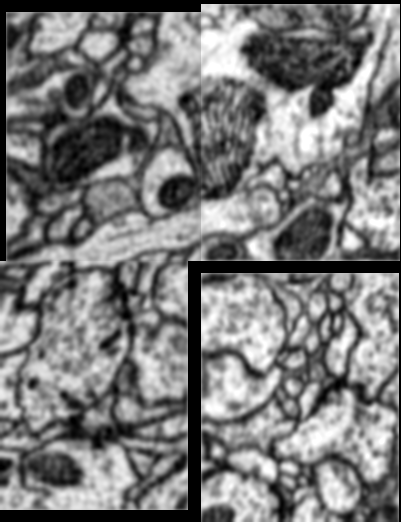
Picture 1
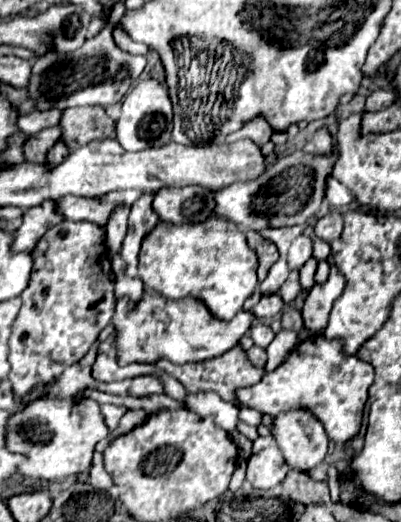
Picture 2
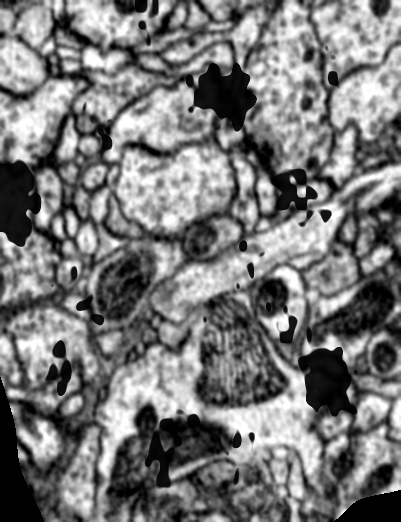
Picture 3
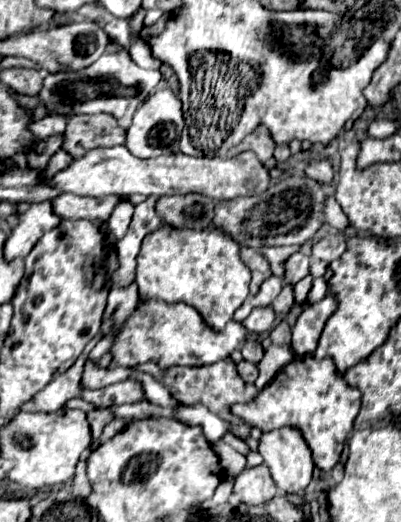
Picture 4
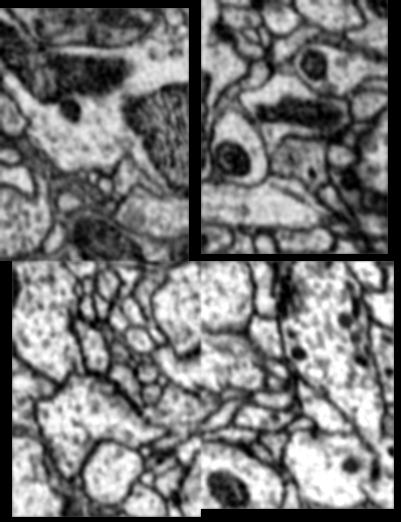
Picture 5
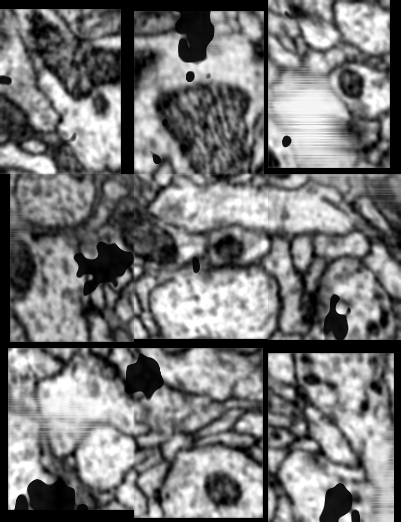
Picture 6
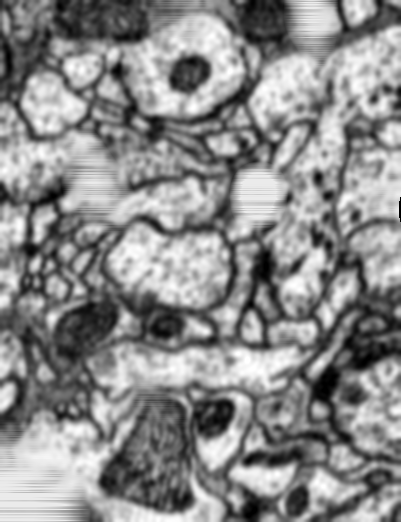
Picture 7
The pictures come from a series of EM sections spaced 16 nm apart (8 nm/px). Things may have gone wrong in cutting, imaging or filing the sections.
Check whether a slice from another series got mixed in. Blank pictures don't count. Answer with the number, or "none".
none

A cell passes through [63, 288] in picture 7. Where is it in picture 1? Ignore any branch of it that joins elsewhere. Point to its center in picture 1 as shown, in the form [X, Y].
[318, 307]

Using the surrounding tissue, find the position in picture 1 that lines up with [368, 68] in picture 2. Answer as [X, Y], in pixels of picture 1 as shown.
[371, 104]

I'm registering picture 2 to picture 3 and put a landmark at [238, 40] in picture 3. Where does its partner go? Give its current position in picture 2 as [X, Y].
[84, 375]

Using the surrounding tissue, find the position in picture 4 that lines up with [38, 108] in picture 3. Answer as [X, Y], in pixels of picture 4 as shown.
[284, 410]

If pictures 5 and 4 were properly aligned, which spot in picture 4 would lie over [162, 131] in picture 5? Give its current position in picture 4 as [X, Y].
[230, 95]

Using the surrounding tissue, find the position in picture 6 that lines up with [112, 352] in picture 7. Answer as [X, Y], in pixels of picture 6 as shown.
[178, 219]

